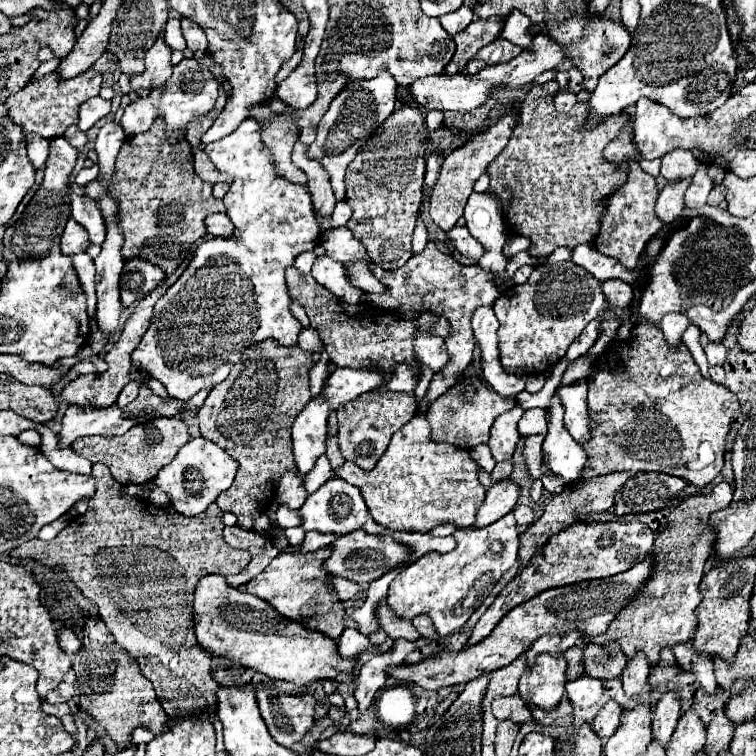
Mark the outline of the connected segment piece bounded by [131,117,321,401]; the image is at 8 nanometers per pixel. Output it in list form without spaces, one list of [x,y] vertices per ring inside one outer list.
[[[245,119],[231,135],[205,145],[205,153],[221,173],[233,177],[233,183],[223,197],[227,215],[235,225],[233,239],[207,239],[195,247],[183,275],[155,305],[149,329],[131,353],[131,359],[139,363],[149,377],[161,381],[167,393],[181,401],[193,397],[201,389],[213,389],[217,383],[225,381],[231,367],[253,343],[275,339],[285,347],[297,345],[303,325],[291,313],[291,295],[283,271],[287,265],[293,265],[295,257],[305,251],[307,245],[317,245],[321,235],[313,217],[313,205],[309,203],[309,189],[275,177],[271,153],[261,143],[259,123],[255,119]]]

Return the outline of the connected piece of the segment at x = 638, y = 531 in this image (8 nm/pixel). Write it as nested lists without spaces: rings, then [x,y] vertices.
[[[573,523],[567,529],[559,531],[549,539],[549,543],[539,551],[531,563],[517,575],[493,601],[493,605],[481,615],[477,621],[467,645],[475,645],[489,637],[489,633],[497,627],[501,617],[505,617],[511,609],[517,605],[529,601],[531,597],[539,595],[541,591],[547,591],[551,587],[561,587],[561,585],[571,585],[577,581],[589,581],[589,579],[603,579],[611,577],[617,573],[627,571],[629,567],[641,563],[651,547],[653,547],[653,531],[639,523]]]

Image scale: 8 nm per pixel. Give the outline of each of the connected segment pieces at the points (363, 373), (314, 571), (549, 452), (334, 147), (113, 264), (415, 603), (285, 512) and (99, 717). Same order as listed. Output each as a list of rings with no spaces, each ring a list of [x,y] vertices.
[[[335,367],[329,377],[323,383],[323,389],[317,397],[313,397],[303,411],[297,415],[293,423],[293,455],[295,455],[295,465],[299,473],[311,471],[315,465],[315,459],[325,453],[325,437],[327,437],[327,419],[333,411],[341,409],[345,403],[357,399],[361,393],[367,393],[379,385],[387,383],[387,377],[379,371],[367,371],[367,369],[351,369],[351,367]]]
[[[329,547],[307,553],[303,557],[295,557],[289,549],[283,549],[267,565],[265,571],[261,571],[257,577],[253,577],[245,585],[245,591],[265,599],[283,617],[293,619],[295,623],[301,623],[307,629],[315,629],[315,631],[327,635],[329,639],[337,639],[341,635],[341,631],[345,629],[345,625],[343,625],[345,607],[343,607],[341,599],[337,597],[337,593],[323,581],[329,577],[327,571],[321,569],[321,563],[327,557],[329,557]]]
[[[555,395],[549,407],[549,433],[543,441],[543,453],[551,471],[563,477],[565,483],[573,483],[581,479],[581,471],[585,469],[587,455],[581,445],[573,441],[569,431],[563,425],[563,405],[561,399]]]
[[[381,71],[375,79],[361,79],[349,83],[339,95],[333,99],[329,111],[322,117],[317,127],[317,139],[309,147],[309,157],[321,161],[325,171],[329,173],[333,193],[337,201],[345,197],[345,169],[355,159],[361,143],[373,135],[373,131],[395,111],[395,91],[397,83],[389,71]]]
[[[103,197],[99,201],[99,209],[105,217],[107,223],[107,237],[105,243],[101,245],[101,253],[95,259],[95,267],[97,267],[97,311],[95,311],[95,319],[97,319],[97,327],[101,333],[105,335],[113,335],[117,325],[119,325],[119,313],[121,313],[121,299],[119,299],[119,277],[121,277],[121,269],[123,269],[123,257],[121,257],[121,245],[123,245],[123,235],[119,231],[119,227],[115,225],[115,215],[117,215],[117,203],[111,197]]]
[[[513,511],[487,527],[457,529],[453,533],[457,547],[449,553],[429,551],[409,567],[405,567],[389,585],[387,605],[399,619],[415,619],[425,613],[433,619],[441,637],[459,631],[477,607],[491,593],[495,583],[517,563],[519,533]]]
[[[281,505],[281,507],[277,509],[275,519],[277,519],[277,523],[279,523],[283,529],[287,529],[287,527],[297,527],[297,525],[301,523],[299,513],[293,511],[293,509],[289,509],[287,505]]]
[[[89,619],[83,635],[83,647],[73,661],[73,671],[77,673],[79,683],[81,709],[91,715],[121,749],[129,747],[131,733],[137,727],[151,729],[155,735],[163,733],[169,727],[169,717],[159,705],[151,681],[141,675],[135,659],[125,655],[125,651],[115,645],[113,635],[105,629],[101,619]]]

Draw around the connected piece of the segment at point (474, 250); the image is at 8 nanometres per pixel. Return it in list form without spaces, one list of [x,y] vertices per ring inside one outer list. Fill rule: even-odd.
[[[455,225],[455,227],[447,233],[447,237],[453,241],[455,249],[457,249],[461,255],[465,255],[465,257],[469,257],[469,259],[473,259],[473,261],[479,261],[479,259],[485,255],[485,247],[481,247],[481,243],[477,243],[477,239],[471,237],[471,233],[469,233],[467,227]]]

